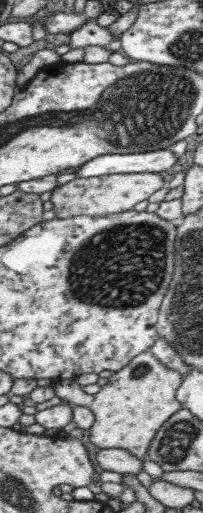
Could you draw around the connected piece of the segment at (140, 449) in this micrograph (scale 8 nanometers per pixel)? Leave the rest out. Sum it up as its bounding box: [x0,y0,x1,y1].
[54,350,182,459]

